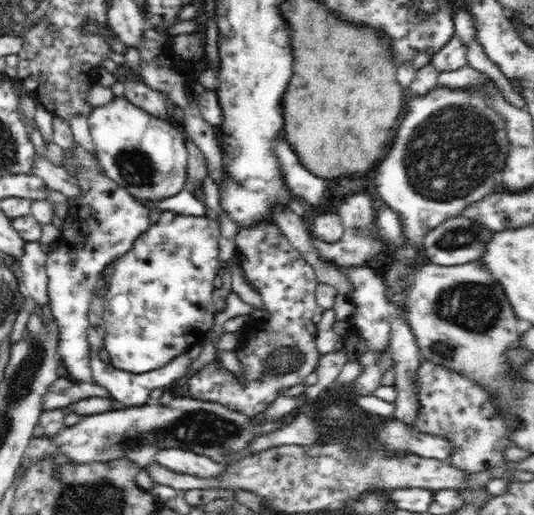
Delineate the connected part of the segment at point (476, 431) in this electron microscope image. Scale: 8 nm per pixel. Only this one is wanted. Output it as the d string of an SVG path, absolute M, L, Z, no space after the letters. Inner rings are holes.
M422 360L417 369L417 396L419 396L419 415L413 424L417 426L417 431L451 441L453 449L451 449L451 457L447 459L449 464L462 469L468 475L473 475L473 473L491 471L497 464L503 463L503 451L511 446L510 433L506 421L490 400L492 395L486 387L482 387L460 373L455 373L454 370L445 369L433 361Z

